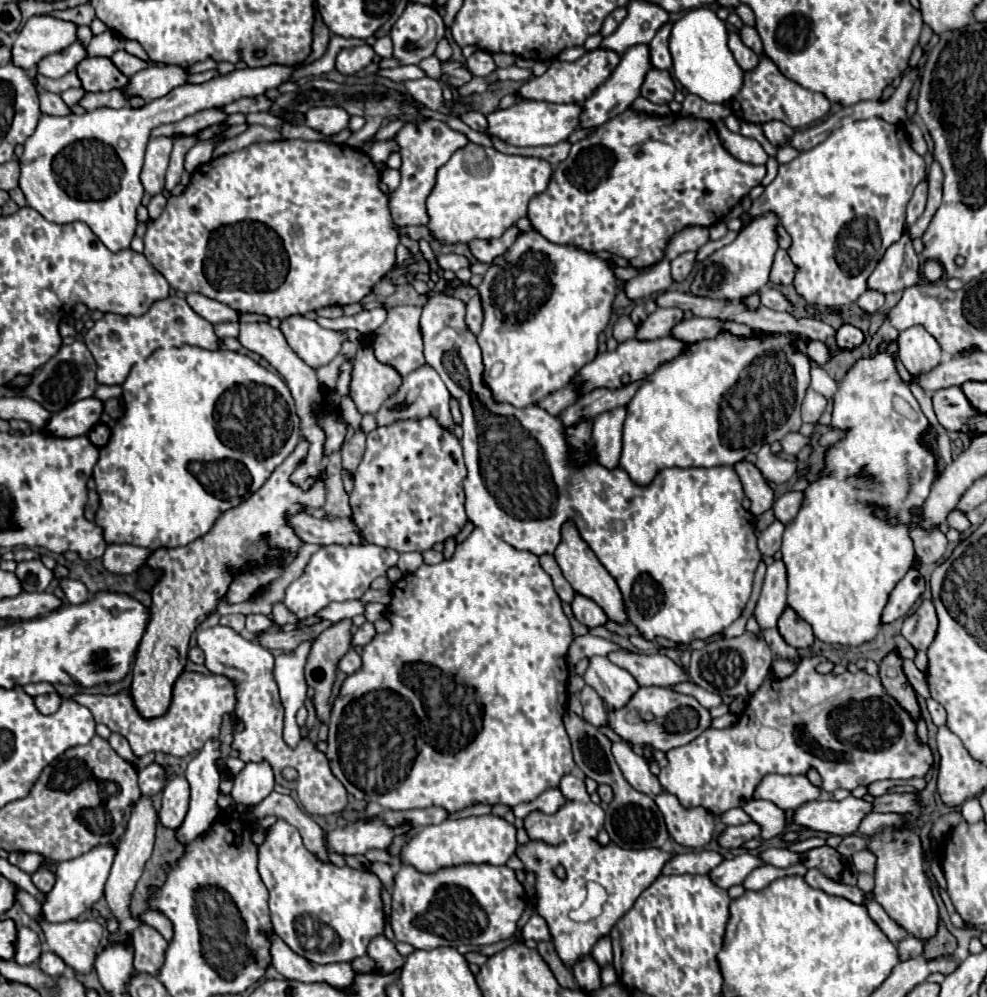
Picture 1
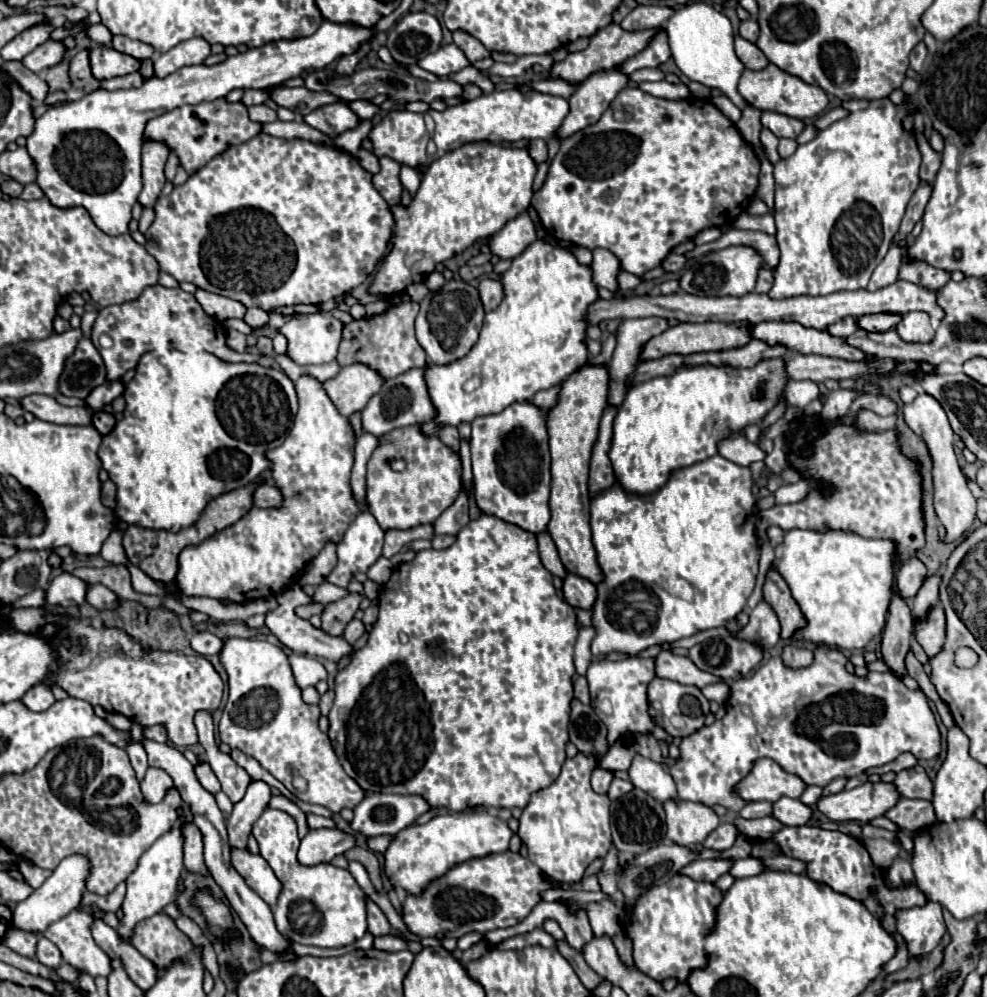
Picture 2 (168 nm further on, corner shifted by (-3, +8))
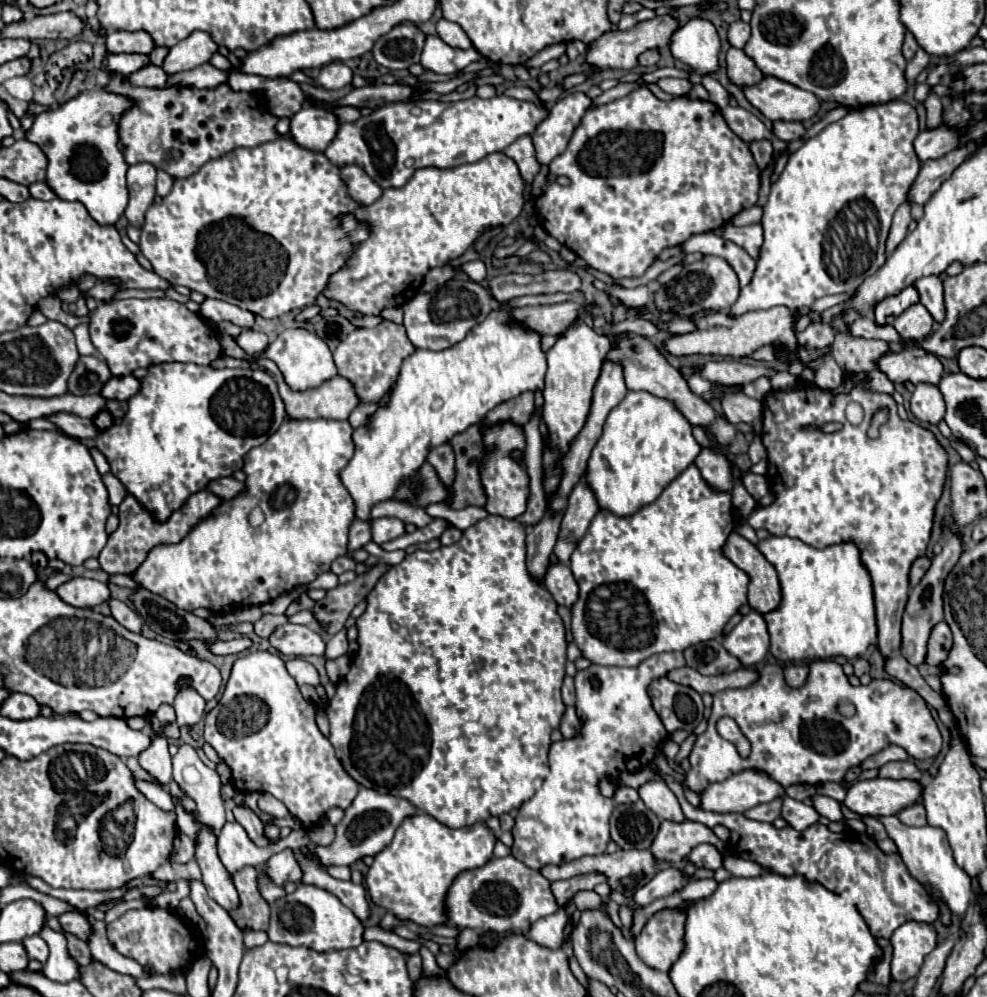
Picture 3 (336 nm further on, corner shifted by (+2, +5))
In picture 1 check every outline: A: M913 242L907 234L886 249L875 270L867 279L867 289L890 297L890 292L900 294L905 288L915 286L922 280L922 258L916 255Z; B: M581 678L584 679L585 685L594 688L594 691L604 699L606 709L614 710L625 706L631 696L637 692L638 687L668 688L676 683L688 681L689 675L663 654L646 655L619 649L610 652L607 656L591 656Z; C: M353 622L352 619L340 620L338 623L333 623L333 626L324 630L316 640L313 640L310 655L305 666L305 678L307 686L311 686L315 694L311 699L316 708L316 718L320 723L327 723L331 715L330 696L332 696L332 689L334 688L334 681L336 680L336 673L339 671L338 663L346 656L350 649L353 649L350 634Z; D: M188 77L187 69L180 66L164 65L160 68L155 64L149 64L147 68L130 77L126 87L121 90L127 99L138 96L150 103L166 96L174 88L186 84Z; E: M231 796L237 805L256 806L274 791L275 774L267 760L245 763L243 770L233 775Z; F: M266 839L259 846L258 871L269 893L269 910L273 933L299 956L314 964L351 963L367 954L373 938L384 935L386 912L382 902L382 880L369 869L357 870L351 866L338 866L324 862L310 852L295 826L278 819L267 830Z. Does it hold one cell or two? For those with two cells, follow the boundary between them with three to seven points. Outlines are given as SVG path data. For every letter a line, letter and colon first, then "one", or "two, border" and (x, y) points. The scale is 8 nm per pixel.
A: one
B: two, border (607, 656), (613, 663), (625, 669), (638, 686)
C: one
D: one
E: one
F: one

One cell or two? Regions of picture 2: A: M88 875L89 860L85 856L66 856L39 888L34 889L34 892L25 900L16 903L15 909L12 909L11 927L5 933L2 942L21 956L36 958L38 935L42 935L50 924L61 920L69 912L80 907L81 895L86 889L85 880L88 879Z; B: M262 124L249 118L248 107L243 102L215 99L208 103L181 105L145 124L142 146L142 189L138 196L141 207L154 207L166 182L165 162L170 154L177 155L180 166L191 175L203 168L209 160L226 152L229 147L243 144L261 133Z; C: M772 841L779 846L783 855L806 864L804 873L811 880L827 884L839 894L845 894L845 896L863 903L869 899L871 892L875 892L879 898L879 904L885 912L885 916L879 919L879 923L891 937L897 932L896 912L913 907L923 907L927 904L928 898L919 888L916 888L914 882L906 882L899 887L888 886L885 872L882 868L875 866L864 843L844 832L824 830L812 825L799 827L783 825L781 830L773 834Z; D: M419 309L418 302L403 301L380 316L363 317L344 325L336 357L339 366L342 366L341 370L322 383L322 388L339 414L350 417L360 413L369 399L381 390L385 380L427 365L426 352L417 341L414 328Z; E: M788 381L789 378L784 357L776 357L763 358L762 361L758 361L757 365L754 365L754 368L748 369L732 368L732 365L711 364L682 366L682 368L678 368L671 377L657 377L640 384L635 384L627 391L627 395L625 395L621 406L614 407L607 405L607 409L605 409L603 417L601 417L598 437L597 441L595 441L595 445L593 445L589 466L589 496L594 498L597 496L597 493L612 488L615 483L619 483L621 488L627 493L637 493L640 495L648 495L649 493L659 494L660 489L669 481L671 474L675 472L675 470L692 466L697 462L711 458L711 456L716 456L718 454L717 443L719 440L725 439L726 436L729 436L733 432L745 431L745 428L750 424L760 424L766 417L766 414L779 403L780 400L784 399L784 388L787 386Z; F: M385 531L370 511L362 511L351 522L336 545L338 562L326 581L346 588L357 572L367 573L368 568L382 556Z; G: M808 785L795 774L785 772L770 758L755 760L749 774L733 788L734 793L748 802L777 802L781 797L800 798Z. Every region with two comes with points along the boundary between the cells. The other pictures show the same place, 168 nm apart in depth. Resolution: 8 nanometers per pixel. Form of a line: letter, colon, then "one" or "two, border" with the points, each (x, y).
A: two, border (11, 927), (17, 927), (24, 931), (38, 934)
B: two, border (144, 141), (162, 141), (170, 151)
C: one
D: two, border (342, 367), (350, 363), (362, 363), (374, 369), (384, 380)
E: two, border (618, 407), (612, 421), (612, 436), (607, 452), (616, 482)
F: one
G: one

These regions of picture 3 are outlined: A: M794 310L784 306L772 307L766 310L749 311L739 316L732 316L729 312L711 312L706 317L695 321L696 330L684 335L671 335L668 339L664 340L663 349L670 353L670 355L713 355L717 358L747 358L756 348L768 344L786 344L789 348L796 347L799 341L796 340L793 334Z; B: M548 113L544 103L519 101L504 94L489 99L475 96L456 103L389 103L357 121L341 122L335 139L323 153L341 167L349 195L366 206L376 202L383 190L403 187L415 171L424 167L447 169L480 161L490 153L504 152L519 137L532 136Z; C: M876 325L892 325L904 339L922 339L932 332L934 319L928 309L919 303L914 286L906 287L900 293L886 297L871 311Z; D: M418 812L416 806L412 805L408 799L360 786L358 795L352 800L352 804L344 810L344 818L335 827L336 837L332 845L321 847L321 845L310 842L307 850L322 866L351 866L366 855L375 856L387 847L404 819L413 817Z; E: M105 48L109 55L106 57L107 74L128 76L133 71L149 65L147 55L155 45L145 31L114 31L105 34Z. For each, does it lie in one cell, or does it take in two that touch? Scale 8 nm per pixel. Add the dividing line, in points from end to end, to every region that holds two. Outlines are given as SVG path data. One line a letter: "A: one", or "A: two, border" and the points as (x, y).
A: one
B: two, border (341, 167), (347, 163), (355, 163), (383, 189)
C: two, border (918, 302), (916, 301), (908, 306), (892, 324)
D: one
E: two, border (109, 54), (135, 52), (146, 55)

